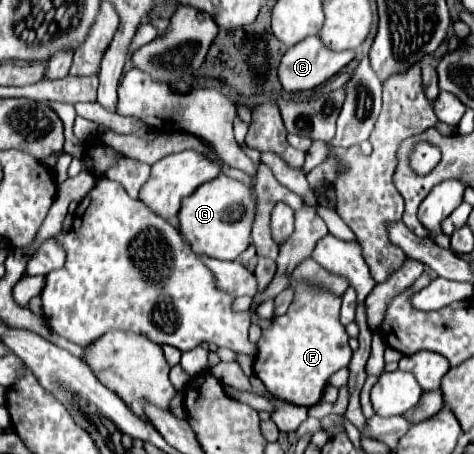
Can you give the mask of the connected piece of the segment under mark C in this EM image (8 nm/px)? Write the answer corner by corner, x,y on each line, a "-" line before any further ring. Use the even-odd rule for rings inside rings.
310,36
306,40
302,40
300,44
292,46
286,50
286,54
282,56
280,64
278,64
278,80
282,84
282,88
286,92
304,92
304,90
314,90
316,86
324,84
328,78
332,78
334,74
338,74
346,64
350,64
354,58
352,50
344,50
344,52
332,52
328,48
324,48
324,44
320,42
318,36

